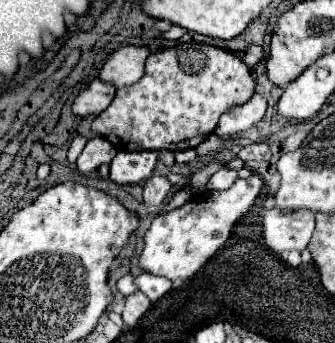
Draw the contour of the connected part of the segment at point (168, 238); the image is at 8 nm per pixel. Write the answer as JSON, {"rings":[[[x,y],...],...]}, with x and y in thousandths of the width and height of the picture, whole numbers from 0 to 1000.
{"rings":[[[752,504],[740,522],[704,522],[687,551],[627,557],[501,621],[472,621],[436,673],[436,714],[418,749],[418,778],[436,796],[496,813],[573,808],[693,685],[704,644],[740,621],[782,557],[782,522]]]}

